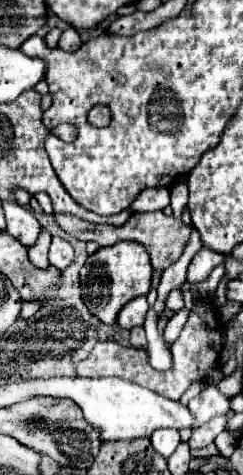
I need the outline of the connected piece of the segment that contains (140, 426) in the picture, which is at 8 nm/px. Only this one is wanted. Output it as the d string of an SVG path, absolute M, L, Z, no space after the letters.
M55 376L55 378L37 378L25 380L31 386L31 398L39 394L49 396L67 396L71 398L83 414L85 420L99 428L101 440L135 440L135 438L149 438L157 428L193 428L195 416L189 412L187 406L181 402L173 402L163 398L135 382L123 378L81 378L81 376Z

